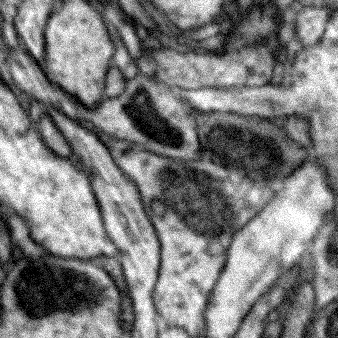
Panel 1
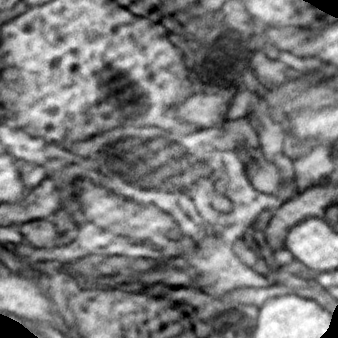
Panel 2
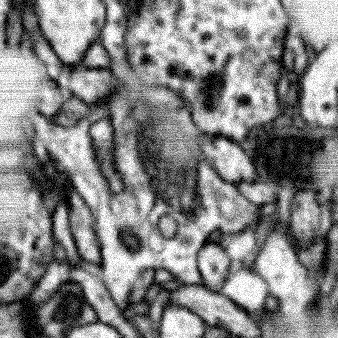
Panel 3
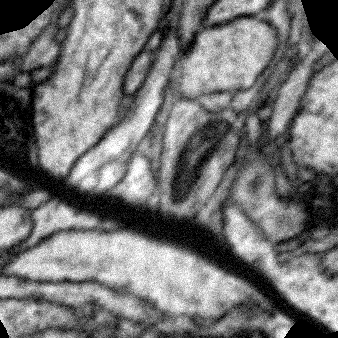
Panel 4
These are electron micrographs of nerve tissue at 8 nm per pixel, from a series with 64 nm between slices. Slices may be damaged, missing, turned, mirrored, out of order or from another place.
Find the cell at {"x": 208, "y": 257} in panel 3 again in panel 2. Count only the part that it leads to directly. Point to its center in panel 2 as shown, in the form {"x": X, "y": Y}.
{"x": 263, "y": 174}

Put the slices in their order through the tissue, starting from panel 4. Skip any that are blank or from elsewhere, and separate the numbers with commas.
4, 1, 3, 2

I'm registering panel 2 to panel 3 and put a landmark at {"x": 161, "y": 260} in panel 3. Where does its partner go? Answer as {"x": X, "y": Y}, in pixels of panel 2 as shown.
{"x": 242, "y": 224}

